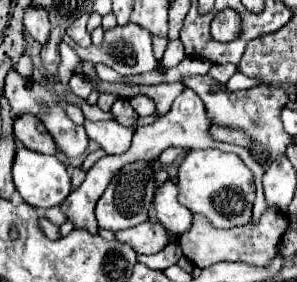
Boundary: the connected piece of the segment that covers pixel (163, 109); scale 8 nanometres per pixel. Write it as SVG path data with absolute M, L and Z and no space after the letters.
M93 82L93 86L99 86L101 90L105 92L113 92L113 94L119 94L119 96L135 96L135 94L147 94L149 98L155 100L157 104L157 112L153 116L138 117L138 127L143 127L148 124L152 124L160 118L165 116L169 110L171 110L171 104L173 100L185 90L185 86L181 82L171 82L171 84L157 84L157 86L131 86L131 88L125 88L125 86L115 86L115 84L109 84L109 82Z

